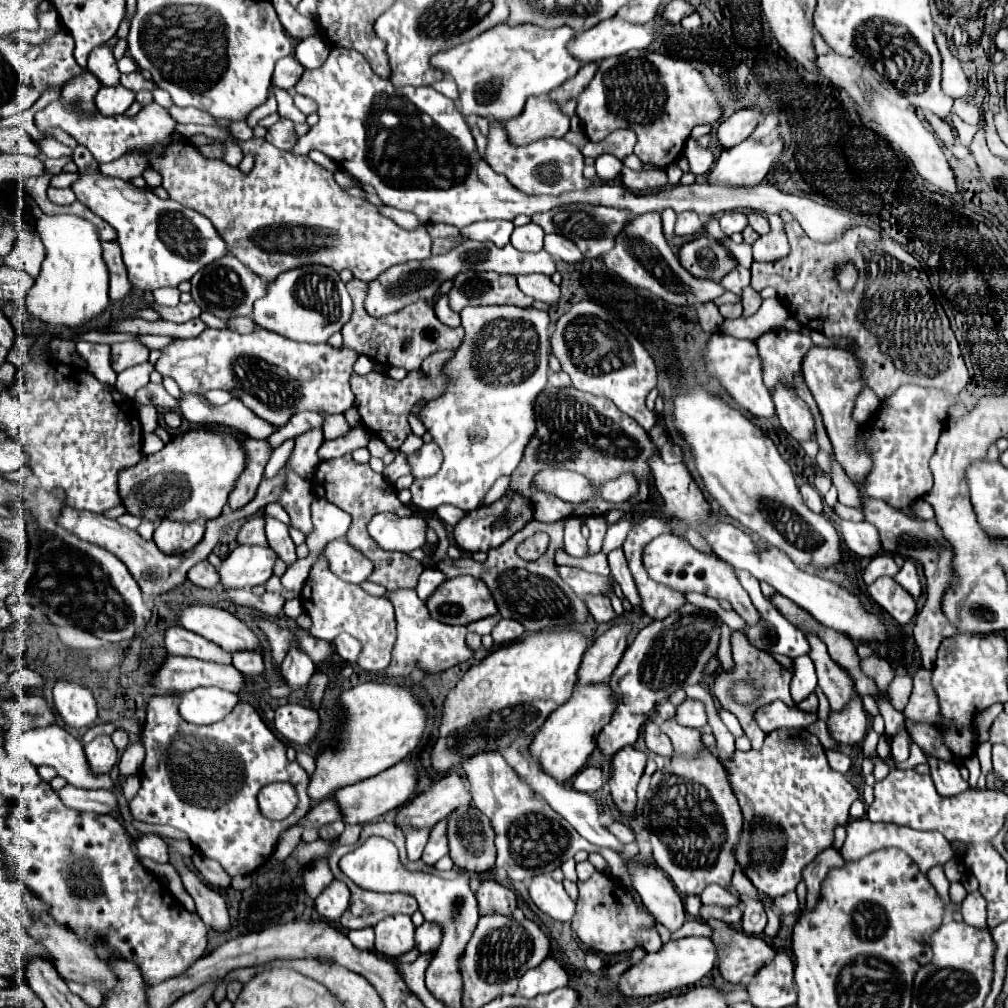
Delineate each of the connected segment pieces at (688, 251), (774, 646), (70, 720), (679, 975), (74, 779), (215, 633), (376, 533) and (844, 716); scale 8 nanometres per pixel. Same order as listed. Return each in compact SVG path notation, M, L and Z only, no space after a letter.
M699 237L689 243L685 243L679 249L679 263L689 269L693 277L701 279L713 279L721 281L721 277L737 265L737 261L731 257L731 253L715 239Z
M737 571L737 577L761 615L761 619L755 625L745 629L747 641L753 647L767 653L779 653L787 657L807 655L809 643L805 641L805 635L793 623L789 623L781 613L777 613L777 609L763 597L759 581L745 571Z
M59 681L53 687L55 709L71 729L87 729L97 719L97 703L89 689L77 683Z
M683 937L669 941L657 953L647 953L637 965L623 973L619 979L619 989L627 997L645 997L669 993L675 987L689 987L703 979L717 963L717 947L709 937Z
M49 725L49 727L35 727L25 731L19 737L19 753L31 761L33 765L49 765L57 771L59 777L67 779L67 783L75 785L75 787L89 787L89 789L99 789L99 787L113 787L111 777L89 777L89 765L85 761L85 753L83 753L83 745L71 735L67 733L63 727L59 725Z
M187 605L181 609L179 625L213 641L221 649L233 653L237 649L257 649L253 631L229 611L211 605Z
M379 513L367 523L367 531L379 547L401 553L425 547L425 527L423 517L397 517L393 513Z
M853 691L853 699L841 711L831 711L827 727L835 741L857 745L867 733L867 713L861 705L861 695Z

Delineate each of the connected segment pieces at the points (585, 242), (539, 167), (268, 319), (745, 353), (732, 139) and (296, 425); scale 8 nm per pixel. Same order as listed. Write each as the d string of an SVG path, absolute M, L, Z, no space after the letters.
M571 203L571 205L557 205L545 213L535 213L531 217L531 221L537 223L545 233L557 233L557 235L567 237L581 249L581 253L587 259L595 259L595 257L601 257L613 249L615 237L629 225L631 213L627 209Z
M501 121L489 123L483 159L493 167L493 171L503 173L513 187L529 195L561 195L567 191L585 191L603 183L599 177L587 179L583 175L583 155L577 145L565 141L563 137L545 137L527 145L515 145L509 141Z
M303 265L281 273L269 283L265 297L253 305L253 321L257 327L289 337L293 341L325 343L333 333L349 321L353 313L351 295L335 269L325 265Z
M715 333L705 349L705 363L707 363L707 369L711 371L711 375L715 375L719 379L719 383L737 401L739 407L743 407L745 411L753 413L755 417L763 417L763 419L771 419L775 415L771 393L763 385L761 361L759 361L755 343L745 341L745 339L735 339L735 337L723 335L723 333Z
M747 107L747 109L735 111L729 119L723 119L717 129L719 145L723 149L729 149L729 147L745 141L759 125L761 115L763 115L761 107Z
M303 411L303 413L295 413L283 427L279 427L267 441L271 445L271 449L277 449L283 441L287 439L295 439L297 435L313 429L313 427L321 427L323 419L321 415L313 413L313 411Z

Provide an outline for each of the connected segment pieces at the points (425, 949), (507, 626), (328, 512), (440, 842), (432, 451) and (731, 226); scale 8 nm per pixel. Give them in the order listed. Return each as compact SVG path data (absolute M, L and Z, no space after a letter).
M427 921L417 927L415 931L415 949L419 949L419 953L433 953L437 951L437 945L441 943L441 931L437 929L437 925L429 925Z
M501 619L495 623L493 631L491 631L491 637L497 645L501 643L511 643L515 639L519 639L523 635L525 627L519 623L519 621L513 621L513 619Z
M325 499L313 501L311 515L313 515L315 531L307 535L307 545L309 549L313 549L313 553L317 553L317 549L323 549L335 537L345 537L349 531L351 517Z
M447 819L439 821L433 829L431 829L431 837L427 841L427 847L423 851L423 861L429 865L435 865L441 857L445 857L449 853L449 843L447 843Z
M433 441L425 443L417 453L409 455L409 467L413 477L431 477L441 467L441 449Z
M739 211L723 213L719 223L721 223L721 231L725 235L733 235L733 233L741 233L747 227L747 217L745 217L745 213L739 213Z

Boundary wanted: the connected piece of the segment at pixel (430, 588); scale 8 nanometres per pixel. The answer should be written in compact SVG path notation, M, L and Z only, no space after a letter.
M425 569L419 577L419 585L417 585L417 595L419 599L429 599L435 589L445 581L445 575L439 569Z

